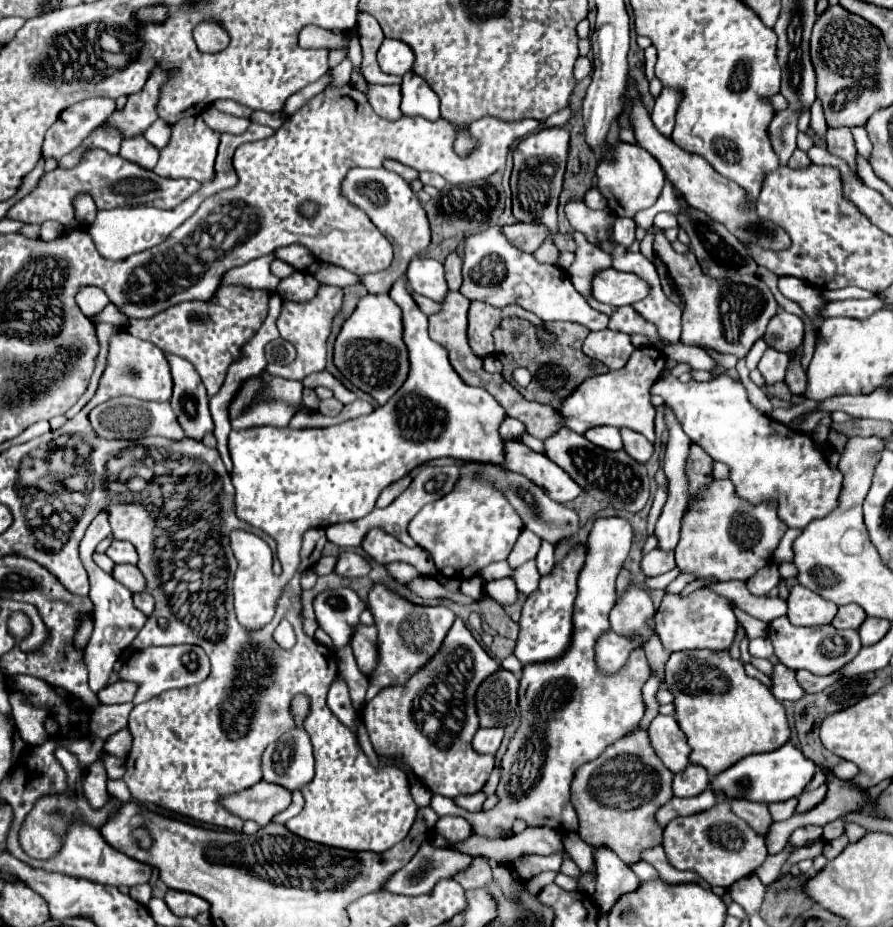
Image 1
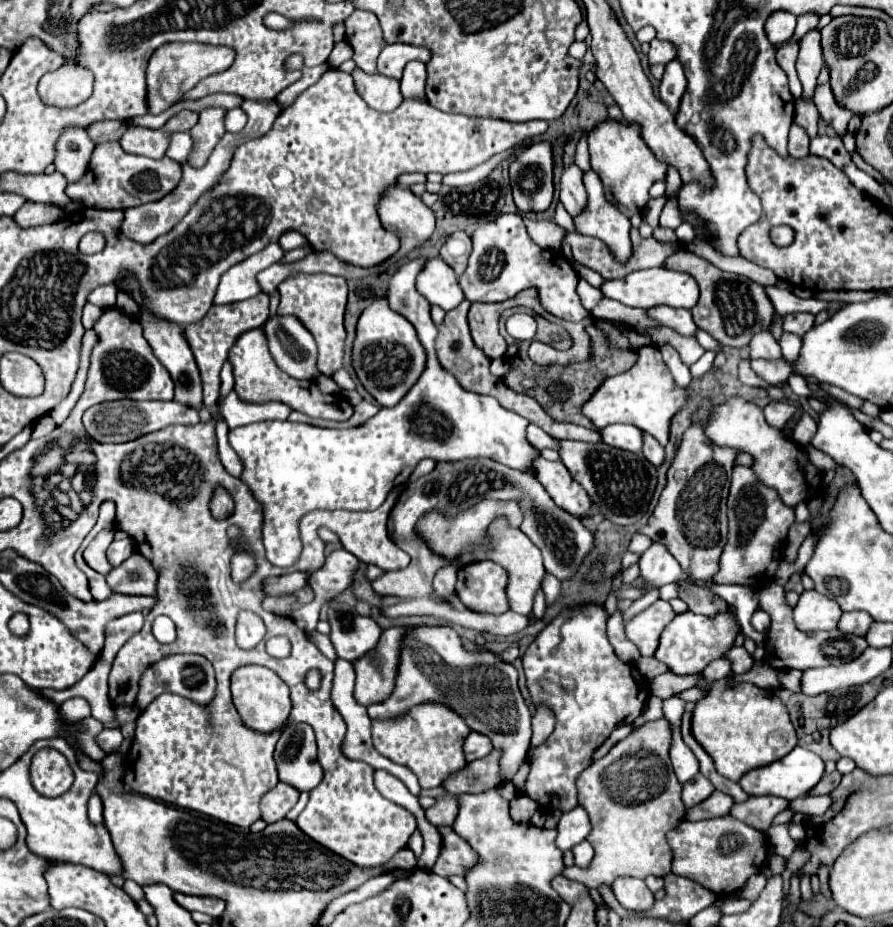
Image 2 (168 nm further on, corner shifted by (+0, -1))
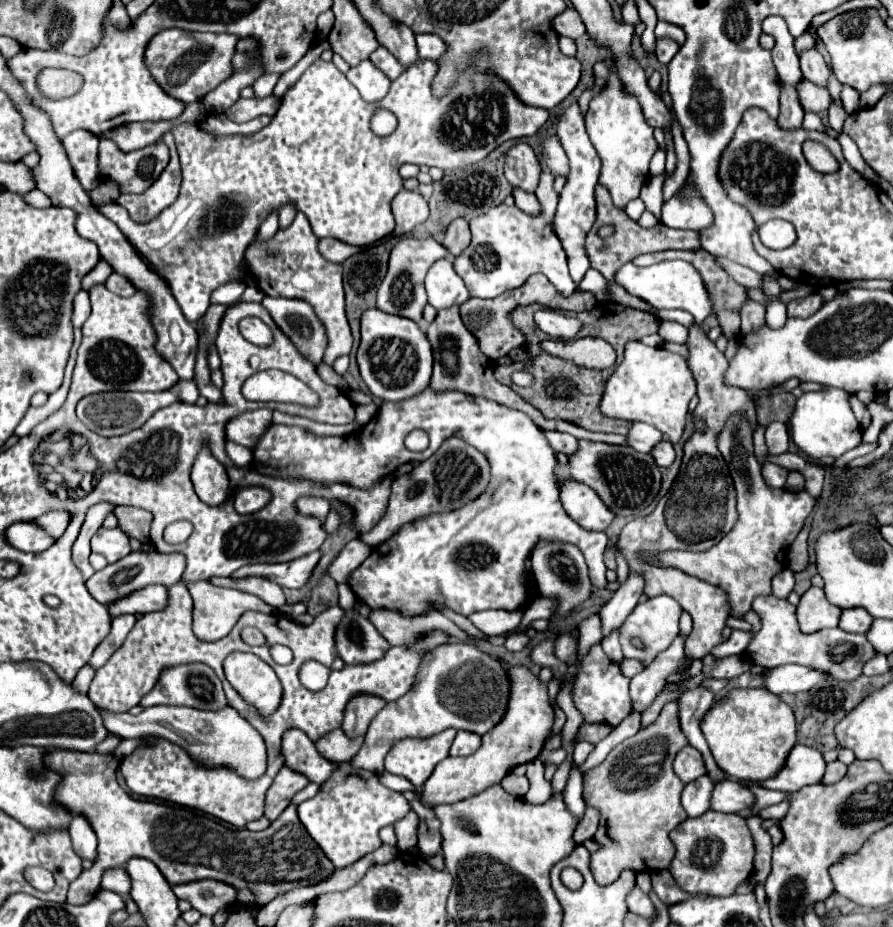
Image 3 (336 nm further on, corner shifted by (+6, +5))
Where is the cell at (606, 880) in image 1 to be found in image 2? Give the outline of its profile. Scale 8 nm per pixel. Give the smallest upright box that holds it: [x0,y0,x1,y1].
[612,878,654,910]

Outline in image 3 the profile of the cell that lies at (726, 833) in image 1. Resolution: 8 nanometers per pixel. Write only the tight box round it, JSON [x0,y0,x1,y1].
[670,810,754,896]

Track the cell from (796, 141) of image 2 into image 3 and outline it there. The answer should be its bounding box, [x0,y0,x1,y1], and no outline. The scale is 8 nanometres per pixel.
[778,82,804,128]

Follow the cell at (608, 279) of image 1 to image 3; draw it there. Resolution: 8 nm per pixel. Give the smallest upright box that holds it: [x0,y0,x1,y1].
[616,260,714,322]

